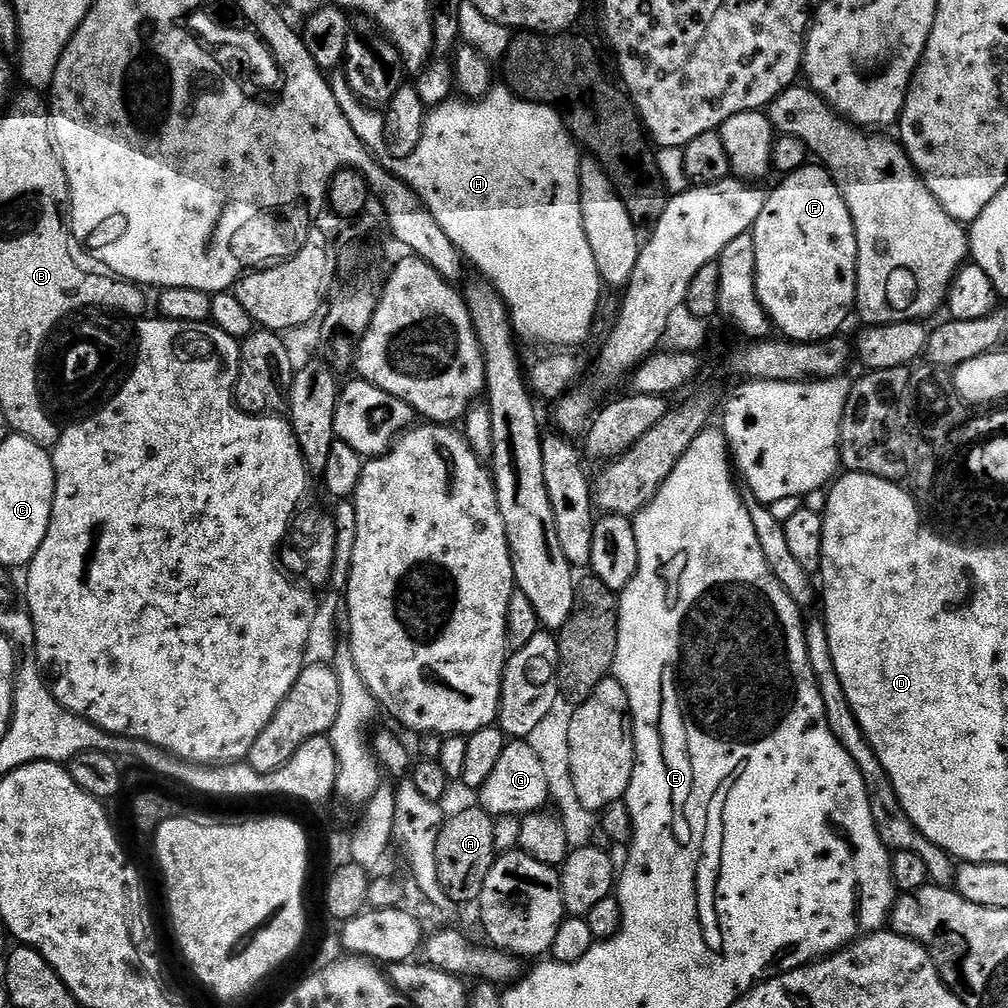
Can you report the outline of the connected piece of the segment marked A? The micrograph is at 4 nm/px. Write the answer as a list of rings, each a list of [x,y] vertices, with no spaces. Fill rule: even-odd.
[[[479,806],[464,808],[456,817],[445,819],[437,842],[438,882],[453,905],[479,901],[482,886],[496,860],[496,828],[489,815]]]

